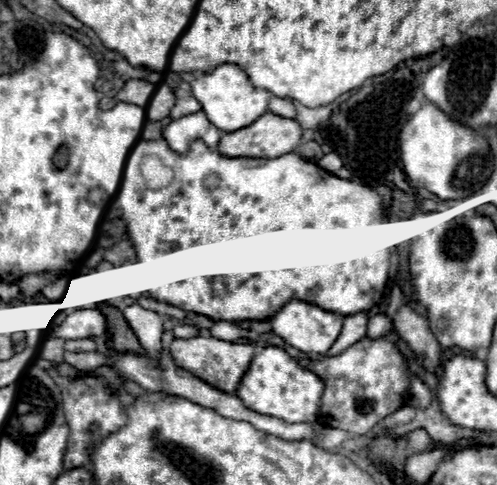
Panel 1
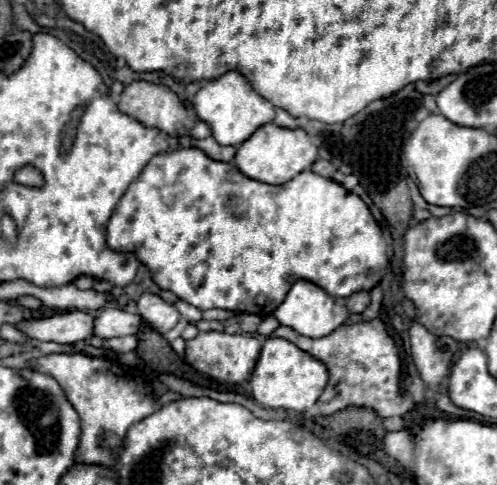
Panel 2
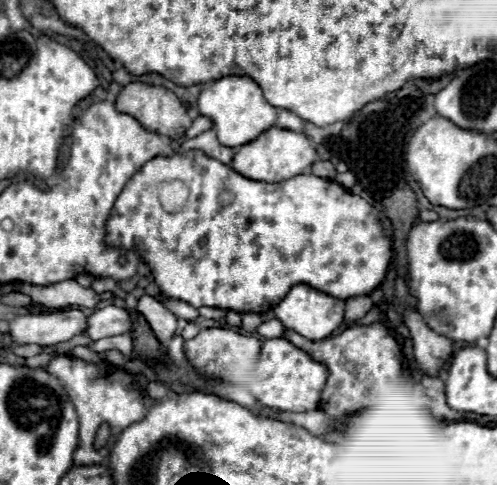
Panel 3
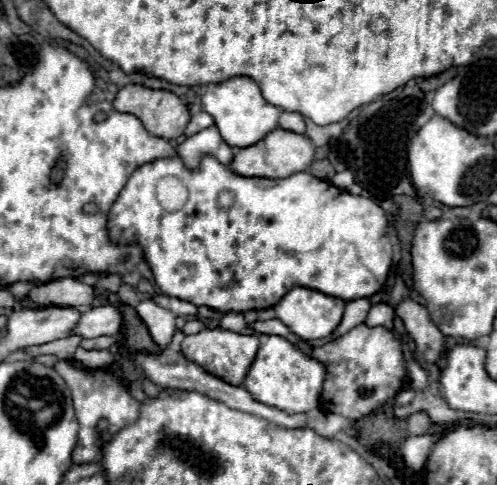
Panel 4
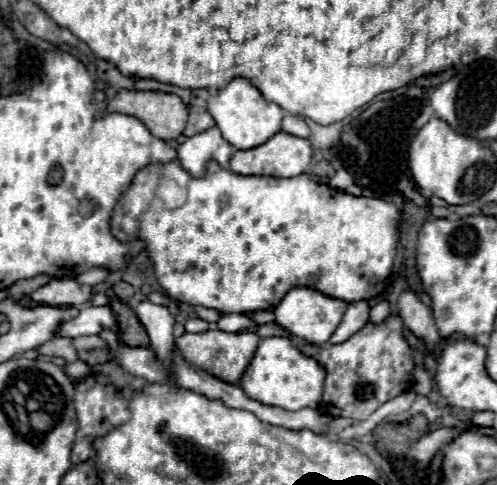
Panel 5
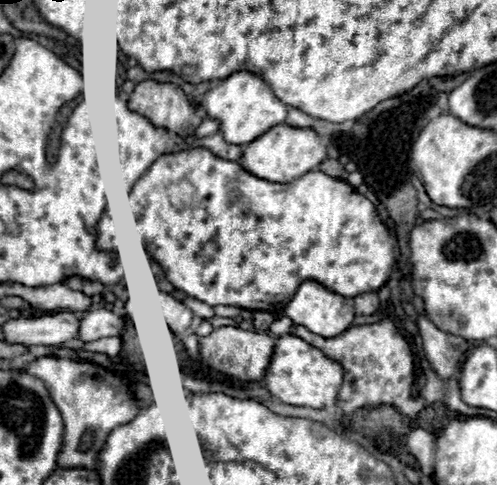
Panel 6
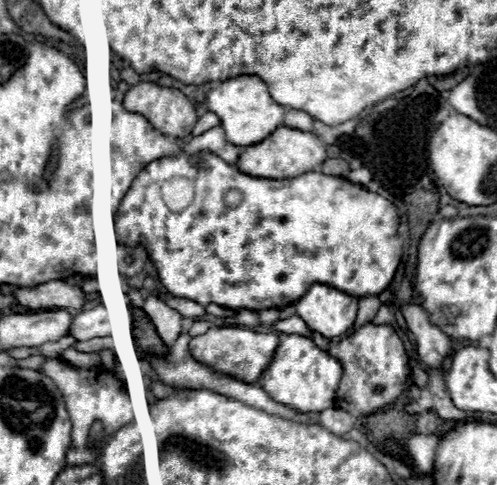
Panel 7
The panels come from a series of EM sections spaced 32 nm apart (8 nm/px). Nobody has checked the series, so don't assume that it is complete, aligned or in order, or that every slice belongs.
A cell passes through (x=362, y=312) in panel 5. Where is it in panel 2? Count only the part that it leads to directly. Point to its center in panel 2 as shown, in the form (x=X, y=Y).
(x=358, y=303)

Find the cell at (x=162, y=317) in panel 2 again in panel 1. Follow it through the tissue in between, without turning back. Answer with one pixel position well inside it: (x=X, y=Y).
(x=148, y=324)

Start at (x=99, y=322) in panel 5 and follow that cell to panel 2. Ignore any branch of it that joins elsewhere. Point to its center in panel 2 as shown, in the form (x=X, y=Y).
(x=113, y=322)

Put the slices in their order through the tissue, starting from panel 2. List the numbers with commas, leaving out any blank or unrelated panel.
2, 6, 3, 7, 4, 1, 5

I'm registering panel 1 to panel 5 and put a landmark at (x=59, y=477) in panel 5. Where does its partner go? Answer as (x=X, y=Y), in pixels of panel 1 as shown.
(x=50, y=481)

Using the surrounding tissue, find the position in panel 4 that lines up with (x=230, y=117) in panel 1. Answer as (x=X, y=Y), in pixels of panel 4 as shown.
(x=242, y=133)

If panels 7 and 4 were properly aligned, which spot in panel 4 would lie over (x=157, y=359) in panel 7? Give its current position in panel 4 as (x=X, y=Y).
(x=151, y=360)

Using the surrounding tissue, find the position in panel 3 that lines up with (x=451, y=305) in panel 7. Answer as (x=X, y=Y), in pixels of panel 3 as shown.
(x=448, y=305)

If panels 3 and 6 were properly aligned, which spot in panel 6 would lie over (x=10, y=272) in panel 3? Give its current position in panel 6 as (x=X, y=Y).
(x=1, y=273)

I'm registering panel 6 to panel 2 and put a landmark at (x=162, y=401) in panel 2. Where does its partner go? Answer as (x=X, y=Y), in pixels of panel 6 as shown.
(x=149, y=403)

